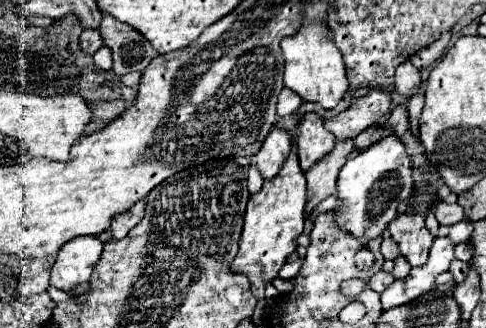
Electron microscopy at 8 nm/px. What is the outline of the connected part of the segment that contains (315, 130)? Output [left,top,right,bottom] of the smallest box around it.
[275,111,335,171]

